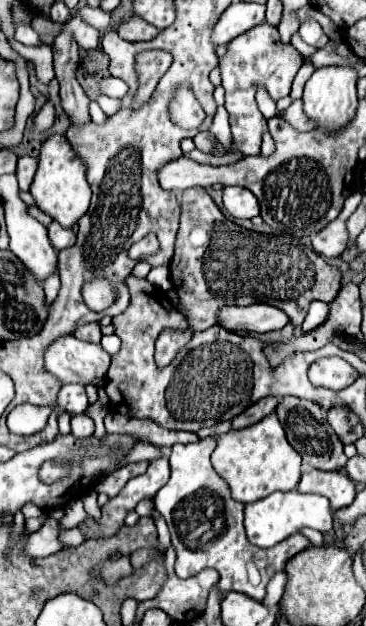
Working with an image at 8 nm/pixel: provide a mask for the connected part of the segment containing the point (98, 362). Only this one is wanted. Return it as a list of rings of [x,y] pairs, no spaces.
[[[73,334],[61,336],[47,346],[45,366],[61,384],[91,384],[95,378],[105,378],[109,370],[109,354],[101,344],[77,340]]]

